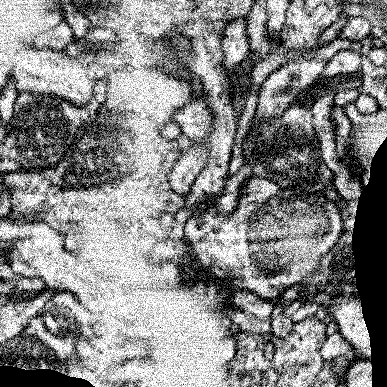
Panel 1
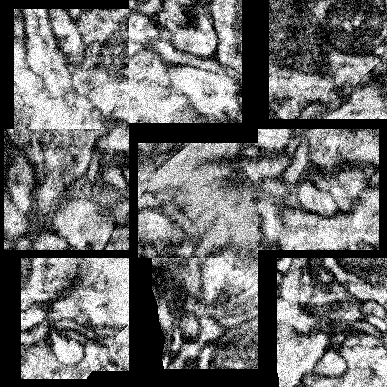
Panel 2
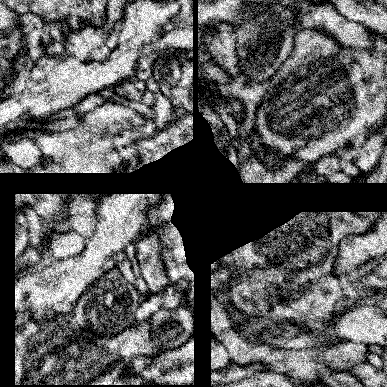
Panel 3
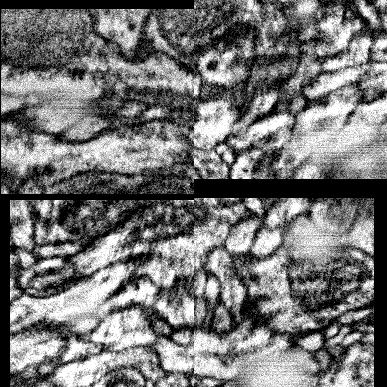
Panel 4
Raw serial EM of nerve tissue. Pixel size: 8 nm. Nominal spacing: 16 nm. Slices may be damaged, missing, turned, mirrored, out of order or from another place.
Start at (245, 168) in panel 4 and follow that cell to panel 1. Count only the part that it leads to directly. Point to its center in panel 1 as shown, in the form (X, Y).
(190, 166)

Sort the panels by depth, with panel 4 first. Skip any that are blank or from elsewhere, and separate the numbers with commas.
4, 3, 2, 1

